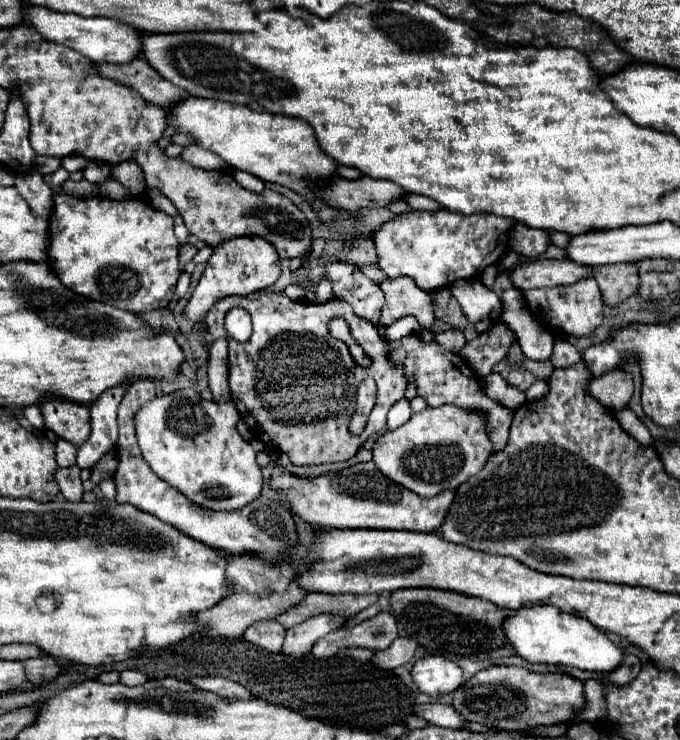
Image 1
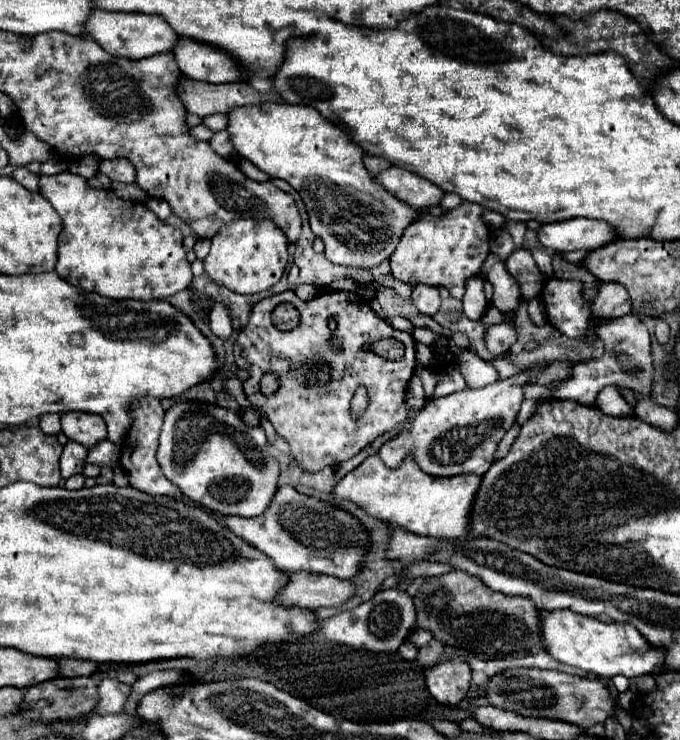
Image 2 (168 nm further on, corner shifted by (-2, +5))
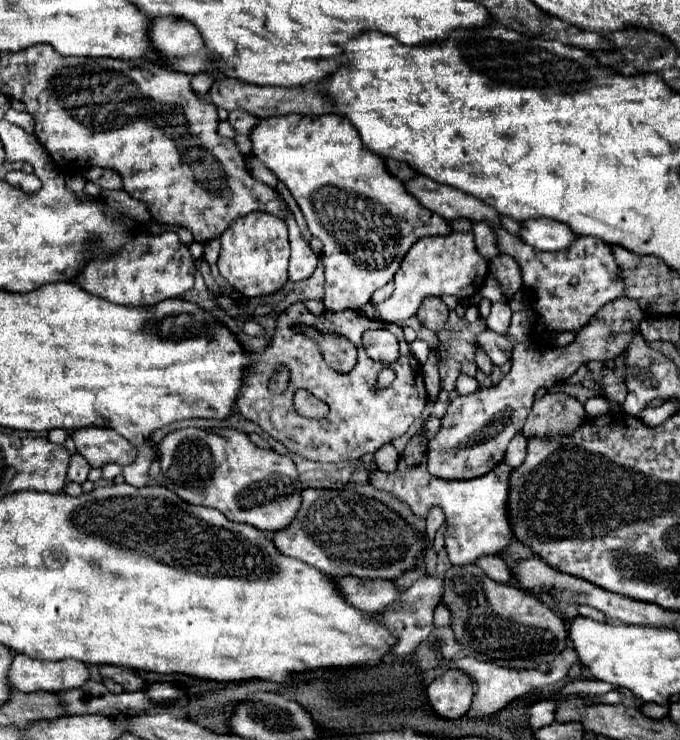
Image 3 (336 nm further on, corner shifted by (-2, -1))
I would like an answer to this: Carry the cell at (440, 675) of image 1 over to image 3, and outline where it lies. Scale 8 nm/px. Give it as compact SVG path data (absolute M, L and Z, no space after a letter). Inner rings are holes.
M449 668L427 686L427 696L439 716L455 720L465 716L471 706L473 682L465 672Z

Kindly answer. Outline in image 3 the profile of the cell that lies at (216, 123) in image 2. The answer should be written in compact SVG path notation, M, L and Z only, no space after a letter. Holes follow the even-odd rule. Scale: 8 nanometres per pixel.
M231 112L229 114L229 124L237 134L249 134L253 124L257 124L257 118L253 118L247 112Z

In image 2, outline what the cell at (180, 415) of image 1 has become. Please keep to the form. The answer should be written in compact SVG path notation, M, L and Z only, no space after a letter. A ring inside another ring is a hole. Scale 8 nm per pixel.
M179 402L165 412L157 450L159 466L191 502L221 514L255 518L267 510L277 490L279 462L267 452L261 426L247 428L239 412L203 402Z

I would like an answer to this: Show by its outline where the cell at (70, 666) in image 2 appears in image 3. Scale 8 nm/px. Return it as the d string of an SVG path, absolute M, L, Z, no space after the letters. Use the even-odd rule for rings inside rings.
M99 666L99 676L101 678L111 678L113 682L121 684L127 692L135 692L141 690L145 686L145 682L129 668L115 668L115 666Z

